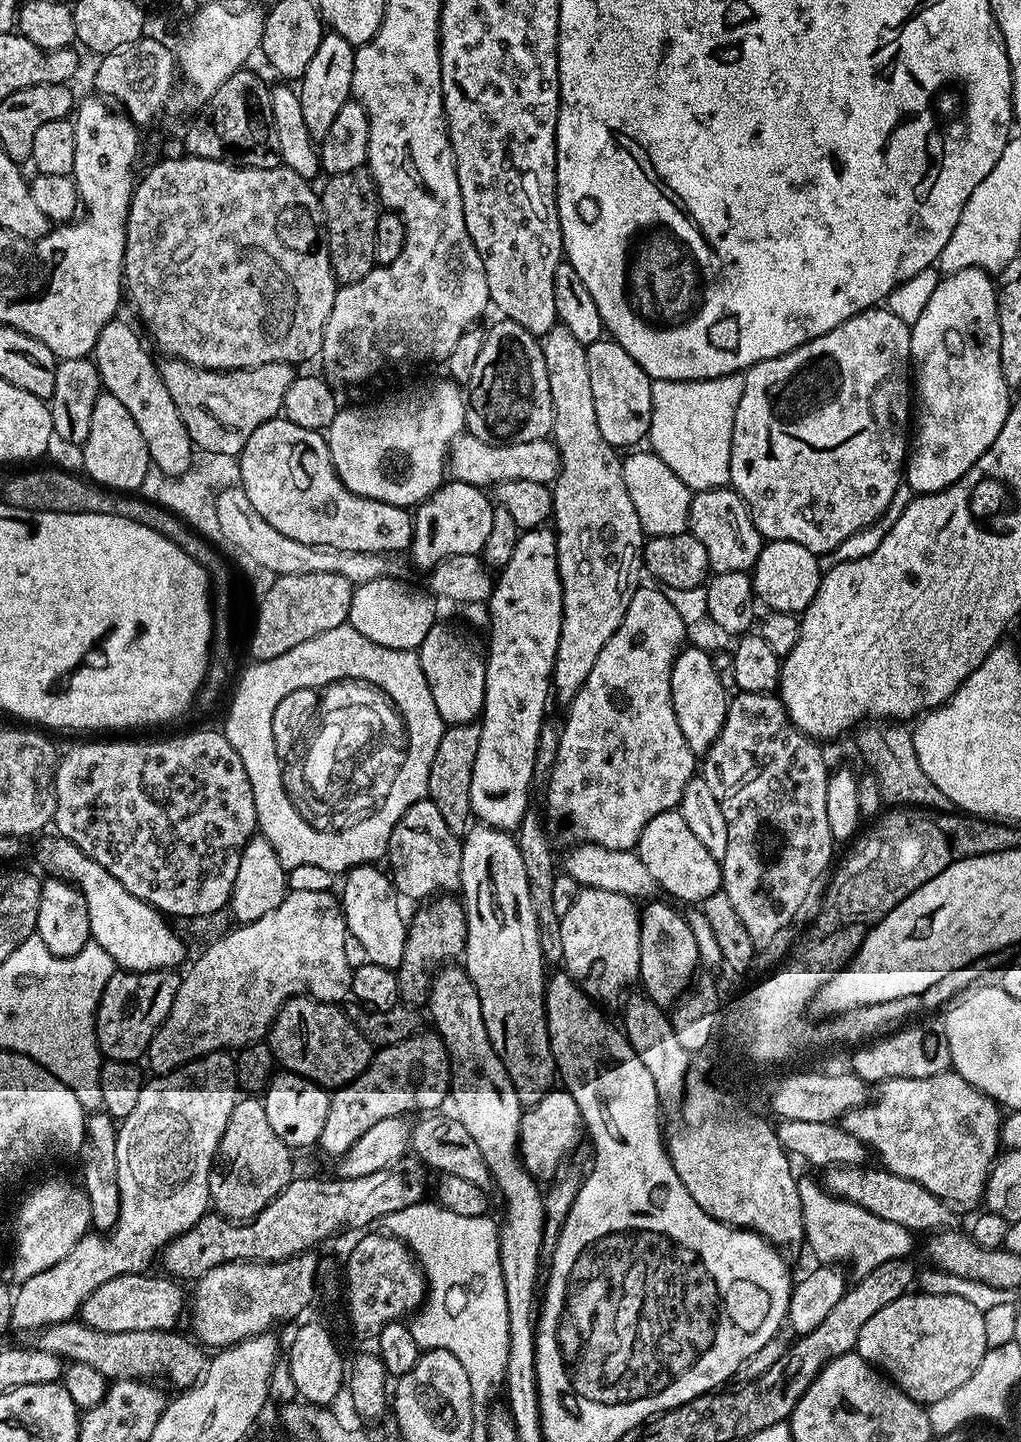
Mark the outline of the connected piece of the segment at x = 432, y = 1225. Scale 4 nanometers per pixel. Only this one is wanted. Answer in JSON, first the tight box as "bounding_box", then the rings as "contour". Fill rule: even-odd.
{"bounding_box":[382,1202,510,1406],"contour":[[[421,1202],[414,1206],[406,1206],[406,1210],[398,1210],[394,1214],[385,1216],[382,1221],[383,1227],[387,1229],[391,1235],[411,1248],[413,1256],[415,1256],[420,1264],[420,1269],[424,1271],[426,1281],[424,1303],[420,1305],[418,1311],[410,1320],[410,1327],[414,1334],[414,1342],[418,1342],[418,1346],[421,1350],[448,1350],[450,1354],[454,1354],[454,1358],[458,1358],[458,1362],[462,1362],[462,1367],[466,1370],[466,1378],[470,1378],[473,1405],[480,1406],[480,1404],[488,1403],[488,1405],[491,1405],[493,1403],[493,1401],[491,1402],[492,1395],[494,1395],[496,1391],[499,1393],[504,1383],[506,1360],[510,1354],[510,1318],[508,1317],[508,1310],[506,1308],[506,1286],[502,1282],[498,1224],[495,1219],[492,1221],[492,1216],[488,1214],[480,1217],[463,1217],[462,1214],[451,1212],[451,1210],[441,1206],[439,1203],[428,1203],[429,1202]]]}

